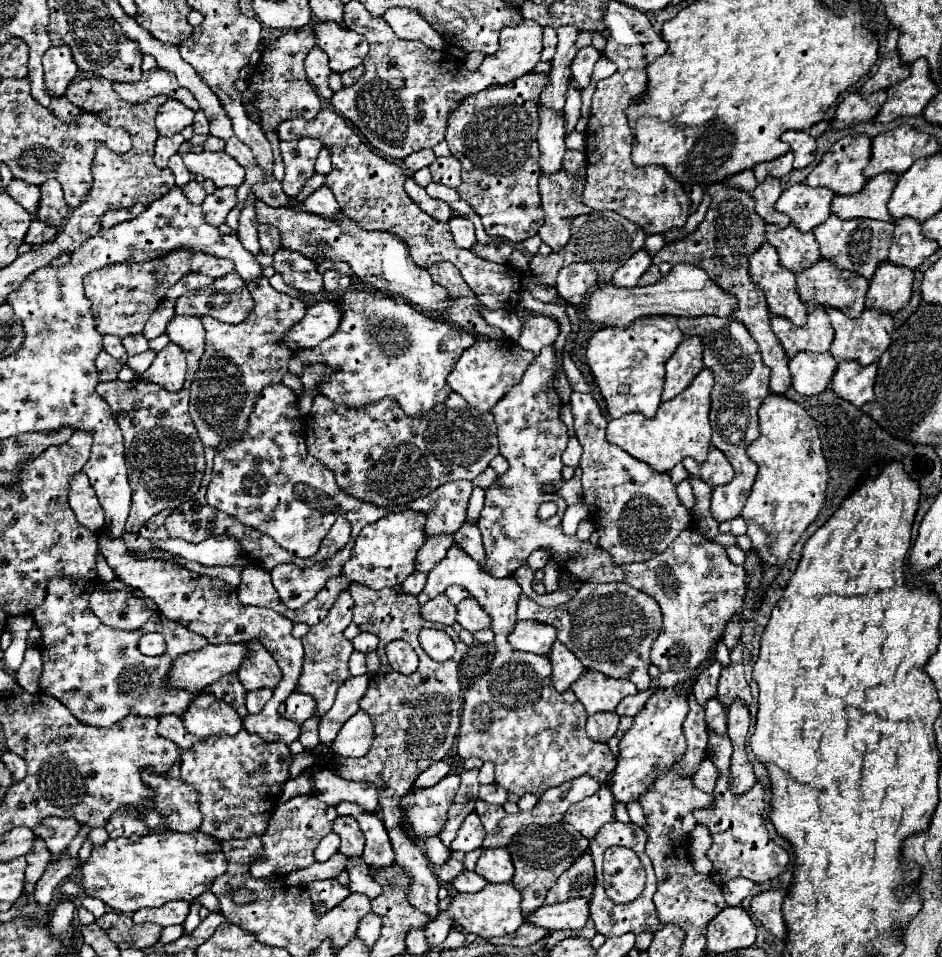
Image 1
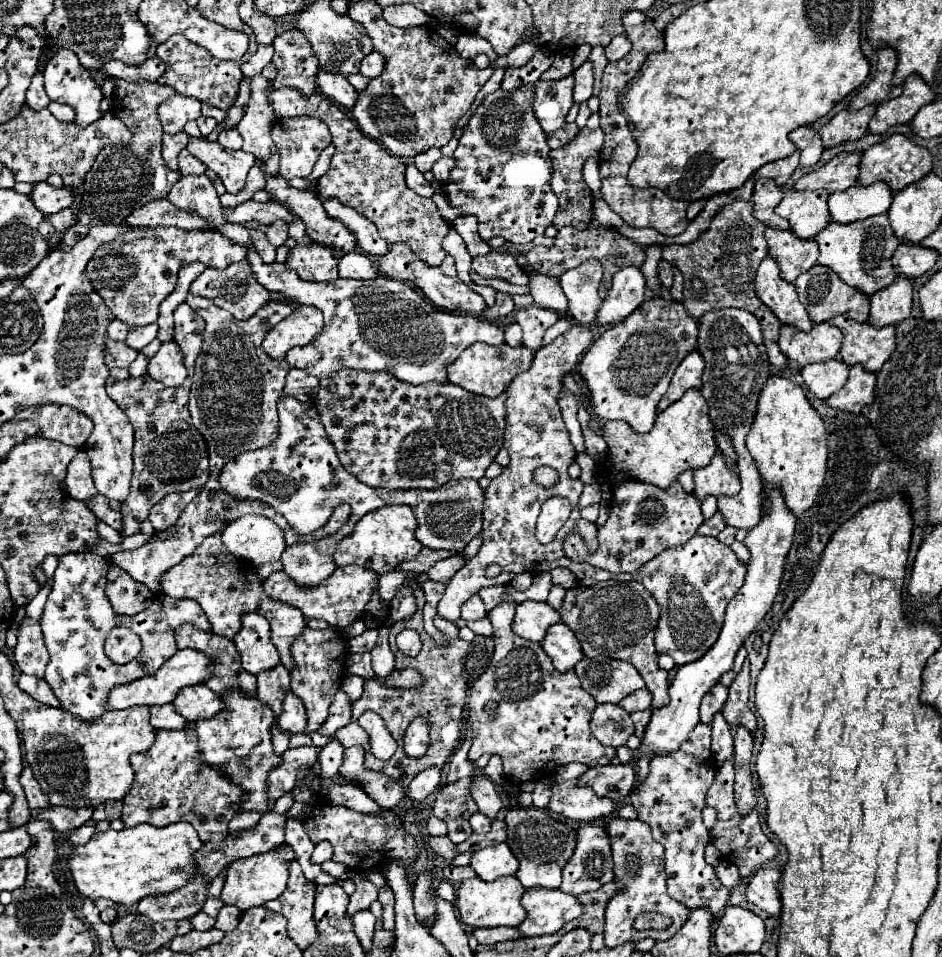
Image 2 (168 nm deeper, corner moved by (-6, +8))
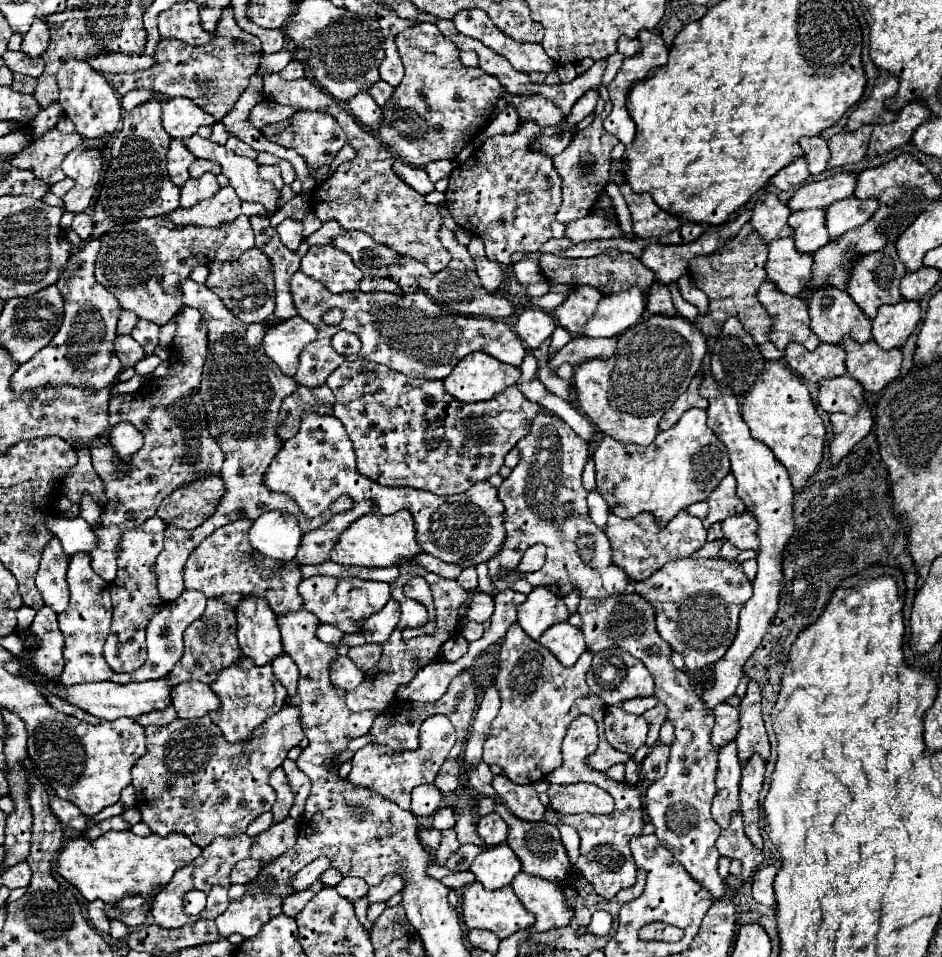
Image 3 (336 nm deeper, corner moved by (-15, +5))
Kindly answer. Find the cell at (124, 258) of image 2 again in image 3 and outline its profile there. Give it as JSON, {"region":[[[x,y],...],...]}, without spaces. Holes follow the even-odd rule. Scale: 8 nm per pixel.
{"region":[[[241,215],[231,225],[207,229],[193,225],[173,225],[165,217],[151,217],[125,223],[101,235],[101,249],[97,255],[97,281],[111,291],[123,309],[135,311],[139,319],[165,325],[173,319],[183,303],[179,285],[189,277],[195,265],[213,261],[233,261],[255,245],[255,235],[249,217]]]}

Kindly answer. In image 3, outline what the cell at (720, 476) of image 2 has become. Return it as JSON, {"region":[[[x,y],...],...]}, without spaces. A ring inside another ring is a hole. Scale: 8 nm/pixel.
{"region":[[[729,473],[719,489],[715,489],[709,497],[709,515],[707,519],[703,519],[703,527],[709,529],[715,523],[723,523],[727,517],[731,515],[739,515],[745,511],[743,501],[735,495],[735,477],[733,473]]]}

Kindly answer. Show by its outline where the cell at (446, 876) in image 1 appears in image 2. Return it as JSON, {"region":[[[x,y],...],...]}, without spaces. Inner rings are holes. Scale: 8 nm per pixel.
{"region":[[[430,836],[428,844],[430,844],[434,854],[440,854],[446,860],[446,866],[452,866],[452,862],[454,862],[458,852],[456,852],[456,844],[450,838],[446,838],[446,836],[444,838],[432,838]]]}

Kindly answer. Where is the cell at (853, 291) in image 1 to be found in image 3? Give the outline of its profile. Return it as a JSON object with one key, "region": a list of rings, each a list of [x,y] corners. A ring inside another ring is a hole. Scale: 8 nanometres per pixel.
{"region":[[[823,287],[811,293],[809,315],[811,315],[811,331],[815,331],[821,343],[839,345],[845,335],[851,335],[851,339],[857,343],[865,343],[867,339],[871,339],[871,319],[863,315],[863,311],[845,291],[839,291],[835,287]]]}

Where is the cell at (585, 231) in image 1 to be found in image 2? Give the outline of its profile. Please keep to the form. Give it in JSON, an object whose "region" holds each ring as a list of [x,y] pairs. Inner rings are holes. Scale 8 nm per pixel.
{"region":[[[594,226],[594,228],[586,228],[586,230],[576,230],[576,228],[562,228],[556,234],[556,242],[554,246],[532,246],[530,252],[526,254],[530,266],[534,266],[534,270],[538,270],[540,274],[546,276],[562,276],[566,270],[582,264],[588,258],[598,258],[602,262],[604,268],[604,278],[599,285],[599,296],[601,299],[606,298],[608,290],[610,290],[610,282],[612,276],[630,264],[642,266],[644,262],[644,248],[638,246],[636,242],[630,242],[630,238],[626,238],[624,234],[618,234],[618,230],[610,230],[608,226]]]}

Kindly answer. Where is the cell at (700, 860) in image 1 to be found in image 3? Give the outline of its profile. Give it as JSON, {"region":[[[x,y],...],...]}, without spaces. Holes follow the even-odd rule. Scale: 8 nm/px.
{"region":[[[727,743],[719,751],[719,769],[717,769],[717,795],[713,799],[713,819],[721,829],[727,829],[733,813],[739,811],[739,779],[741,763],[737,759],[735,743]]]}

